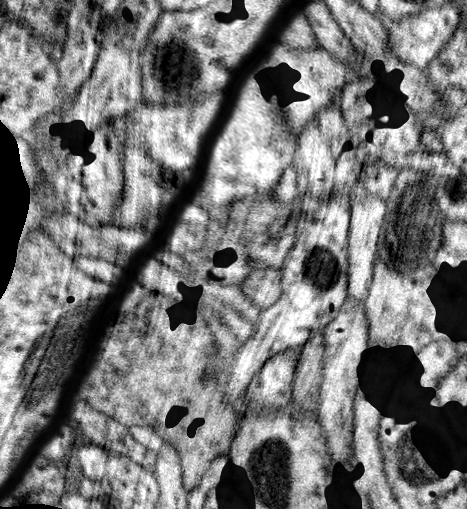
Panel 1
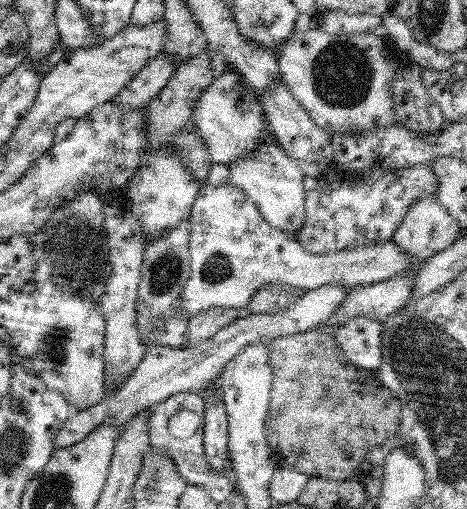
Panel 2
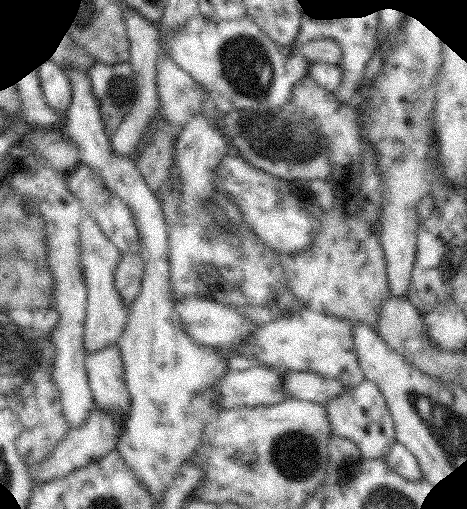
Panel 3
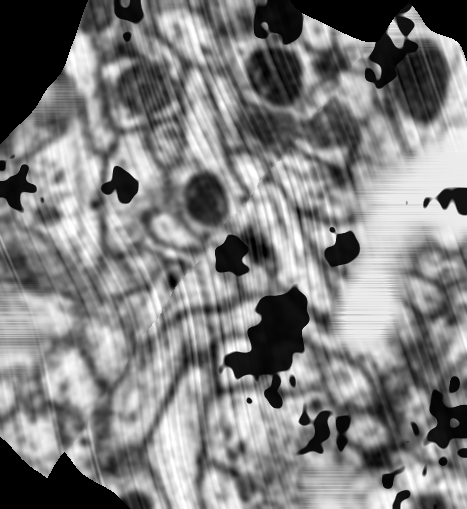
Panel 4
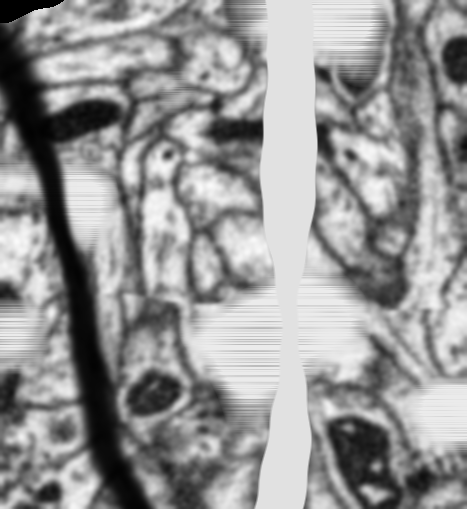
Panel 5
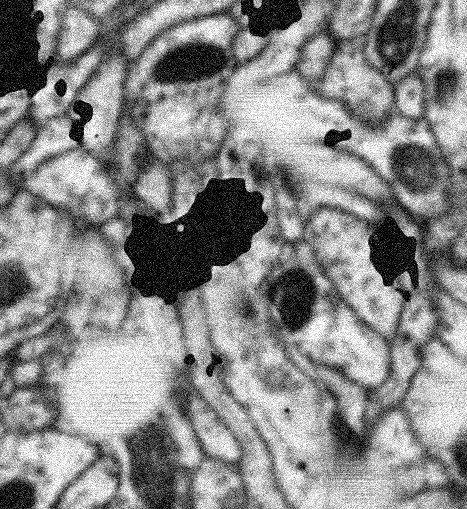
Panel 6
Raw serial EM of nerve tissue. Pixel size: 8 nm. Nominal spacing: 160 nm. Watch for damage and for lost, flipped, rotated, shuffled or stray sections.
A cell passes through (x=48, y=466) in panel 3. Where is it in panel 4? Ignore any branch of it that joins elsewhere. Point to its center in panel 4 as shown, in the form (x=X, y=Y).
(x=138, y=398)

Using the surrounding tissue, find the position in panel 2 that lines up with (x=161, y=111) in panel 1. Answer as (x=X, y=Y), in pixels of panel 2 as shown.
(x=356, y=117)

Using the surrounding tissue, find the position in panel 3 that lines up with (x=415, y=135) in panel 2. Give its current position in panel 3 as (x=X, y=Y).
(x=202, y=483)

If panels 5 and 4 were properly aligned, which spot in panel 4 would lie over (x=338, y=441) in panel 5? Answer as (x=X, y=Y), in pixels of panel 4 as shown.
(x=65, y=246)

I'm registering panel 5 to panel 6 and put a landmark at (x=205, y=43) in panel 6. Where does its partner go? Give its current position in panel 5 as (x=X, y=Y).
(x=100, y=100)

